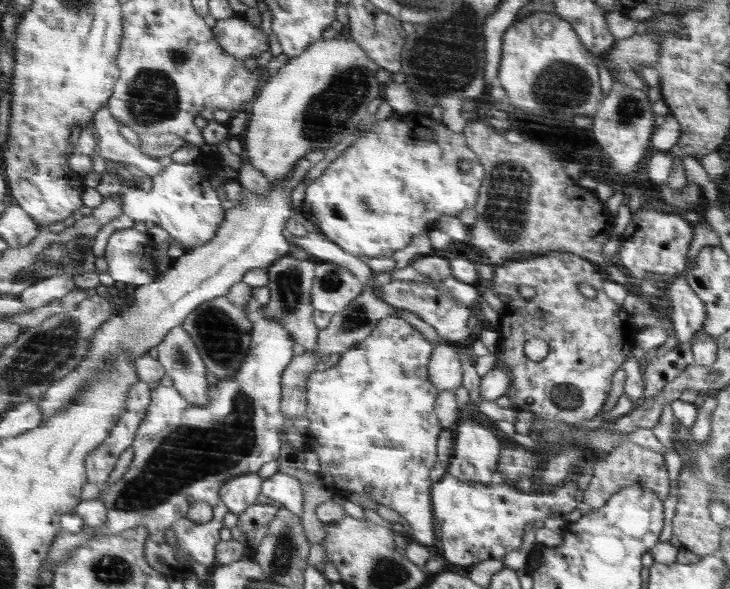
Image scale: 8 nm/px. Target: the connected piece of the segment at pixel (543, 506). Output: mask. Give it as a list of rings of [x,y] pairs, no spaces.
[[[445,474],[433,486],[434,520],[437,521],[442,540],[442,552],[446,561],[461,567],[471,567],[489,558],[504,557],[508,552],[516,550],[524,542],[524,526],[528,522],[544,521],[550,514],[558,512],[567,515],[576,509],[584,500],[584,491],[578,487],[574,480],[560,483],[548,494],[535,494],[526,487],[502,484],[468,484],[454,476]]]

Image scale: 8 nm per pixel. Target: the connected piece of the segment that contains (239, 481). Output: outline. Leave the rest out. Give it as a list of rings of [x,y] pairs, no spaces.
[[[246,473],[226,483],[222,487],[221,495],[231,512],[240,516],[244,509],[256,503],[262,482],[258,473]]]

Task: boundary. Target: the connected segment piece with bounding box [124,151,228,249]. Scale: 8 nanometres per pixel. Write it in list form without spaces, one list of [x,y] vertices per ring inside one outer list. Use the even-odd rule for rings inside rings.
[[[212,152],[198,158],[198,160],[189,163],[174,163],[168,165],[164,172],[153,177],[153,189],[149,192],[143,190],[138,185],[131,188],[124,196],[124,212],[134,218],[134,220],[148,222],[153,221],[156,225],[166,229],[171,235],[171,242],[178,243],[183,248],[200,248],[208,244],[210,240],[214,240],[226,222],[228,211],[224,208],[224,202],[220,198],[220,192],[216,190],[216,185],[212,183],[212,172],[214,172],[214,164],[222,162],[222,154],[220,152]],[[198,166],[204,166],[209,169],[209,174],[204,176],[202,171],[198,170]]]

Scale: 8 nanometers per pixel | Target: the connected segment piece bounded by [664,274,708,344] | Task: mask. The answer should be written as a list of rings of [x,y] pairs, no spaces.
[[[684,274],[675,276],[674,282],[664,290],[664,294],[670,297],[672,303],[671,323],[676,331],[676,340],[686,344],[708,319],[706,306],[690,288]]]

